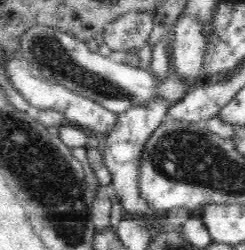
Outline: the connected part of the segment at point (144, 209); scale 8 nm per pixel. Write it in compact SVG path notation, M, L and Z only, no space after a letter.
M160 100L148 102L148 104L138 104L132 106L130 110L118 114L118 124L116 128L101 140L101 151L103 160L112 175L112 186L116 190L117 197L123 206L123 212L126 212L130 218L144 218L148 222L154 222L156 218L162 218L164 211L156 211L156 208L148 205L148 200L140 195L140 168L141 159L145 152L148 138L154 134L156 128L167 118L167 112L170 106Z

